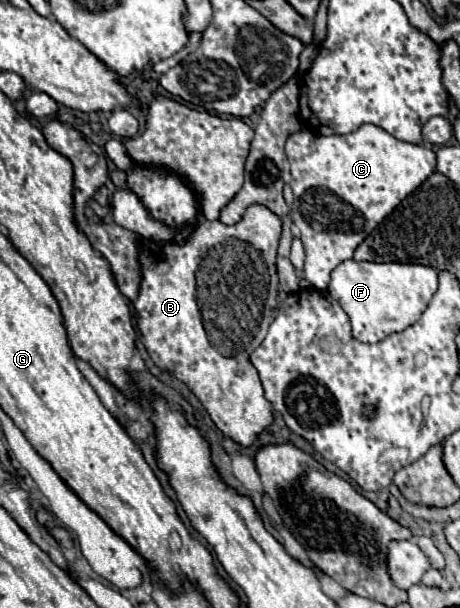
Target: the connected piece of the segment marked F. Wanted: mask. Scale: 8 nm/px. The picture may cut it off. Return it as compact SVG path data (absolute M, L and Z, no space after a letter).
M342 261L330 275L328 293L338 299L352 321L352 333L358 341L378 343L382 337L410 327L438 289L438 273L432 267L416 263L370 263Z

